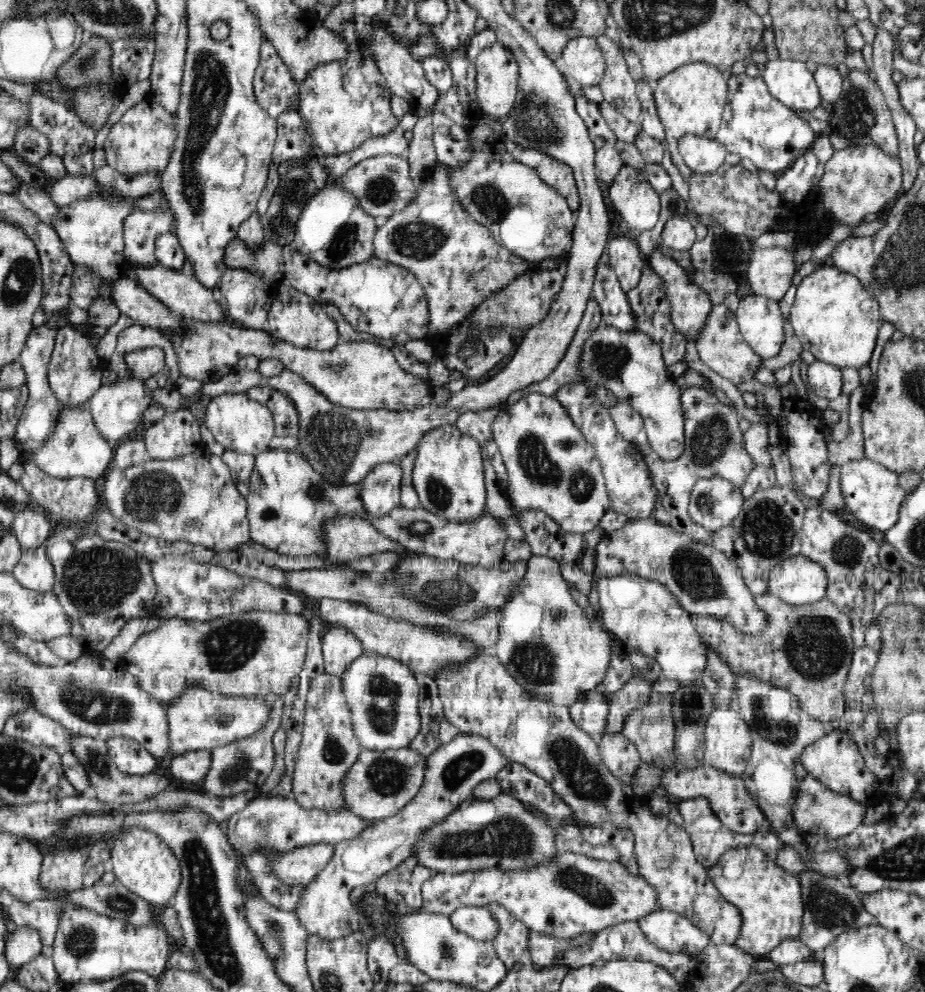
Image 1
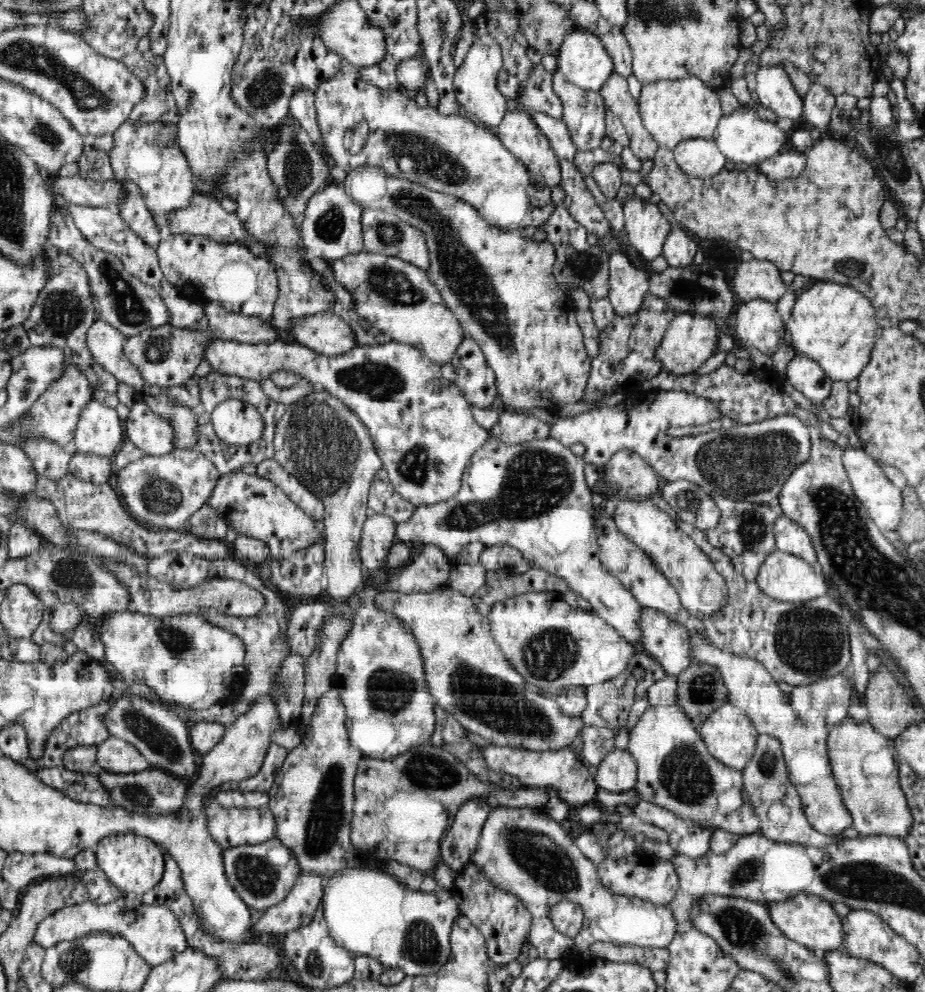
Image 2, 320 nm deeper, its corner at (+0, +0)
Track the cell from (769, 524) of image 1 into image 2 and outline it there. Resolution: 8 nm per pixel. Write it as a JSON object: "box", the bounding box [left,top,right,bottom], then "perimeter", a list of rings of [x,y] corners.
{"box":[705,493,782,581],"perimeter":[[[716,493],[710,495],[721,510],[721,517],[716,528],[705,531],[708,543],[712,544],[714,548],[723,550],[723,553],[727,554],[728,558],[735,563],[744,578],[754,581],[764,559],[777,550],[774,526],[782,517],[782,506],[778,504],[774,509],[770,509],[769,503],[736,502]]]}

